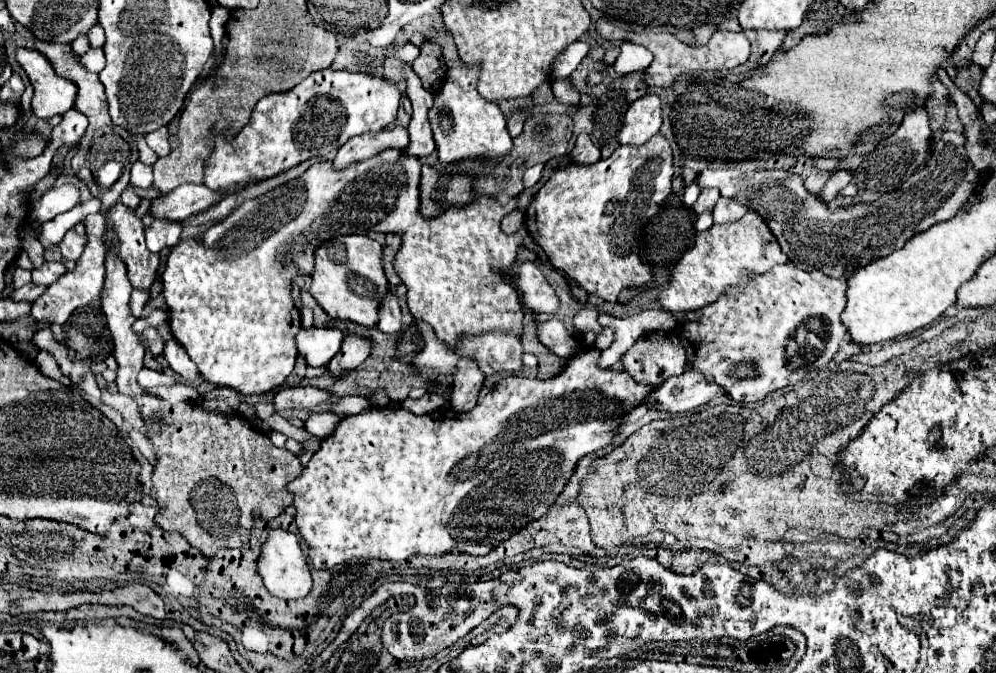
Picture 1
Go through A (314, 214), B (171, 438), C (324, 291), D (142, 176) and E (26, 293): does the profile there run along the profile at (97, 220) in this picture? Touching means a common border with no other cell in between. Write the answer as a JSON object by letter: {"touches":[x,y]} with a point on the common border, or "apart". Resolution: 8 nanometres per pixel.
{"A":"apart","B":{"touches":[105,273]},"C":"apart","D":"apart","E":{"touches":[39,296]}}

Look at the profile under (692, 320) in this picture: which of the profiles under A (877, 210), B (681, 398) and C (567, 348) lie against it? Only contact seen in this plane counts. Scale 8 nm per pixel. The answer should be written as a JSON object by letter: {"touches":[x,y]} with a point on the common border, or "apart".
{"A":{"touches":[816,270]},"B":{"touches":[705,376]},"C":"apart"}

